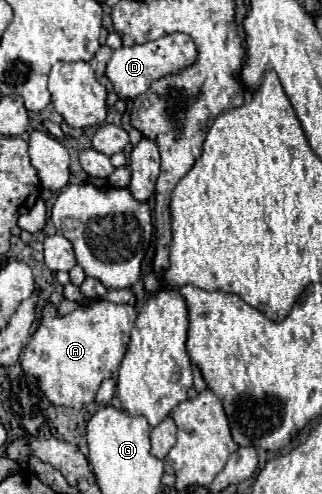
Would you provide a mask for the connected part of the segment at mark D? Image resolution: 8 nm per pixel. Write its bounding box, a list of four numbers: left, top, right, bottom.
[107,33,197,99]

